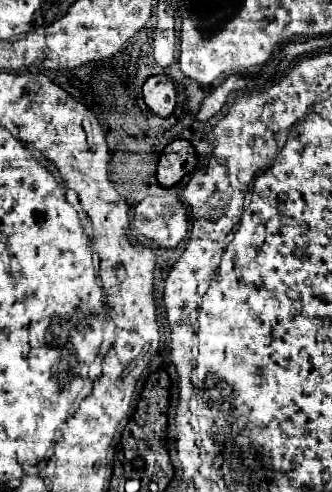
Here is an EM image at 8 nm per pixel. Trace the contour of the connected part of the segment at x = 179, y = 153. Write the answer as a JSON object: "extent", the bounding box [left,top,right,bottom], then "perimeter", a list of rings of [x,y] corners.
{"extent":[157,140,197,188],"perimeter":[[[175,140],[161,152],[159,166],[157,166],[157,182],[163,188],[171,188],[181,182],[183,176],[195,170],[197,156],[193,146],[187,140]]]}

